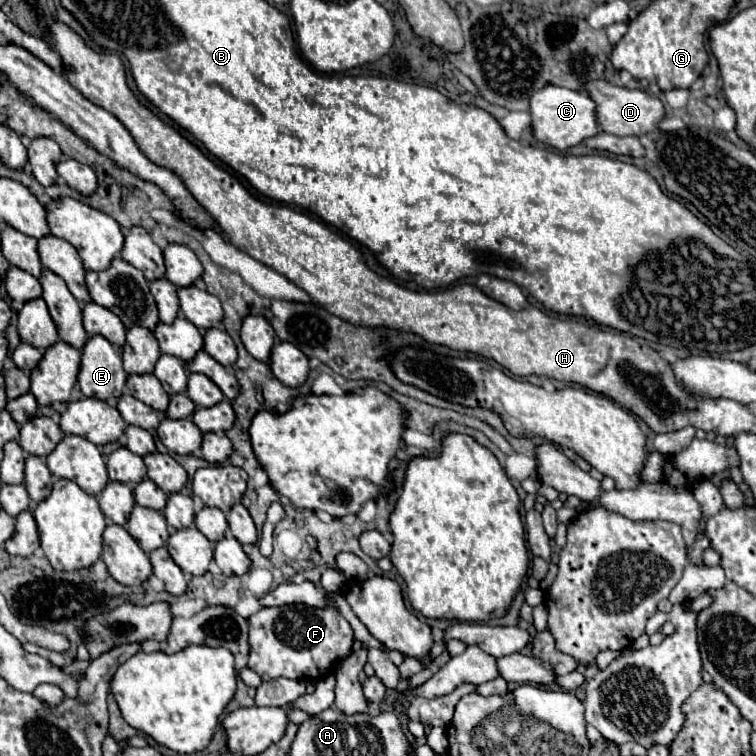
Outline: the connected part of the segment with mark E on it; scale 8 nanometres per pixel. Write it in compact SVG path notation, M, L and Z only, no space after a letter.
M91 335L87 339L87 343L81 349L81 365L79 365L79 375L77 375L77 383L79 383L85 397L111 401L111 399L117 399L123 393L127 373L123 371L119 355L121 355L119 347L115 347L103 335Z

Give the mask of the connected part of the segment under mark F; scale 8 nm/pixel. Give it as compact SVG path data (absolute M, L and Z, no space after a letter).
M307 605L263 607L249 617L249 663L263 681L277 677L319 679L327 675L335 663L351 653L353 629L335 609L313 609Z

